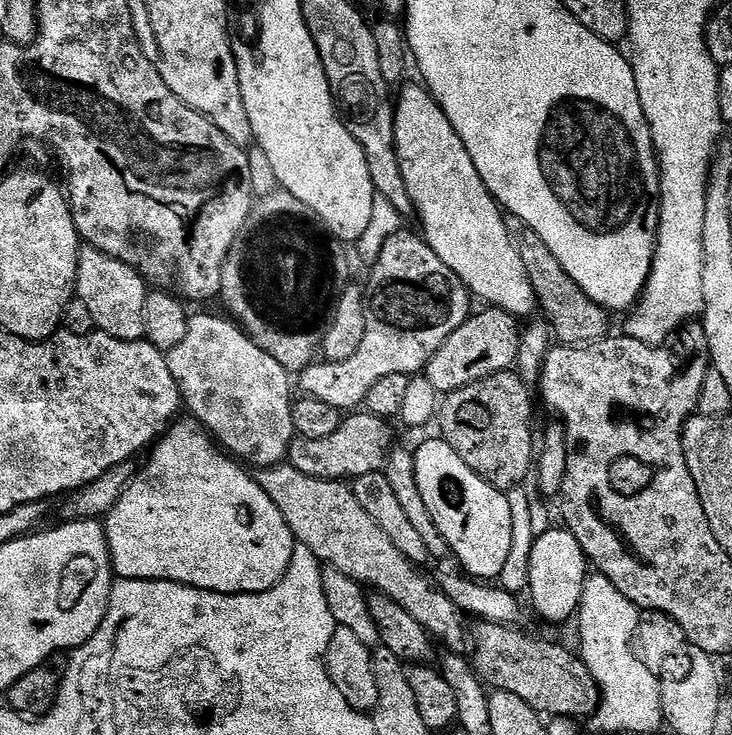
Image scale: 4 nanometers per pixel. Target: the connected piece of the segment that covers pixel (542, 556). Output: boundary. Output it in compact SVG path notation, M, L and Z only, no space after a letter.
M553 526L546 534L535 537L530 550L530 570L528 571L528 583L526 591L532 595L532 604L536 607L536 612L544 620L549 620L552 624L560 624L563 620L568 620L577 615L582 602L582 590L590 575L590 561L584 555L582 546L578 546L578 538L568 532L567 527Z

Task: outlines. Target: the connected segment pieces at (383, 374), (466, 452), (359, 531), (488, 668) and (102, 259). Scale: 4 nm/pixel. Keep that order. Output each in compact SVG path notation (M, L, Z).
M402 230L382 246L382 254L378 254L378 262L371 265L368 276L368 288L363 289L364 293L364 313L366 314L366 338L362 346L358 346L358 351L346 358L346 362L313 362L299 373L298 388L304 396L318 398L318 402L327 402L329 406L334 406L341 410L356 410L363 405L366 394L374 382L379 382L381 378L386 378L389 374L420 374L427 369L430 358L438 354L446 338L462 326L468 317L473 315L474 297L469 292L467 286L434 254L432 247L423 235L416 236L408 230Z
M515 371L499 372L467 384L462 390L447 393L438 409L439 435L456 451L458 458L466 462L490 486L507 494L511 488L521 487L524 479L534 472L534 453L532 450L532 396L528 388L515 376Z
M290 463L275 464L269 468L261 468L255 473L258 486L270 494L270 502L278 506L282 518L286 518L286 526L290 526L292 536L297 544L306 546L306 550L312 551L319 558L321 565L327 566L333 572L346 574L351 580L357 580L359 584L375 590L381 596L389 596L410 618L415 618L417 622L422 622L422 626L428 631L428 635L440 640L445 644L445 649L460 650L464 644L464 620L465 613L460 608L450 602L450 598L445 592L441 592L435 587L431 579L427 580L423 576L421 569L412 561L408 560L386 534L382 534L382 526L358 506L354 498L351 487L343 480L319 480L310 478L310 474L302 474L302 470L294 470Z
M484 624L470 663L489 689L518 694L526 706L548 718L591 718L600 705L600 687L575 651L519 632L511 624Z
M81 247L74 292L94 313L99 331L119 340L143 340L144 311L149 291L149 285L133 265L110 258L97 248Z

